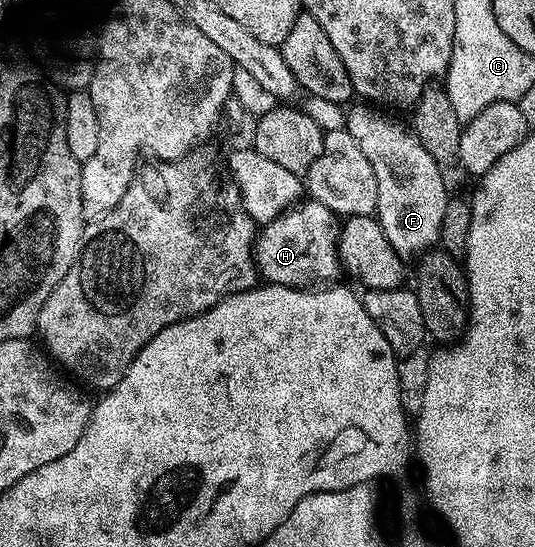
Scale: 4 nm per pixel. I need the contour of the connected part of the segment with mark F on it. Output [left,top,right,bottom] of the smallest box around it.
[346,104,450,260]

